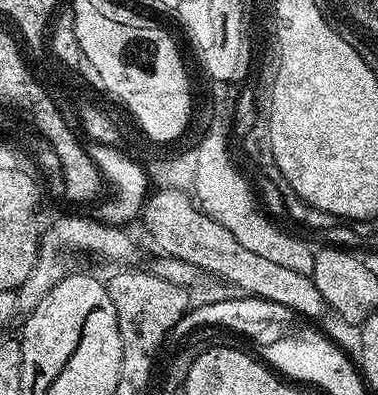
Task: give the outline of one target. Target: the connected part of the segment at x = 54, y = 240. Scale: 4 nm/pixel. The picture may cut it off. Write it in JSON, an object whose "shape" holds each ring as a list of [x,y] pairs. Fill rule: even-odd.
{"shape":[[[92,215],[88,216],[61,216],[49,229],[42,231],[39,236],[37,246],[37,261],[27,277],[18,288],[17,293],[17,316],[24,318],[43,302],[47,290],[55,286],[64,276],[68,276],[71,271],[73,256],[80,252],[90,252],[93,256],[102,256],[105,260],[117,264],[113,266],[129,266],[134,263],[137,256],[137,244],[128,236],[124,227],[102,223]]]}

